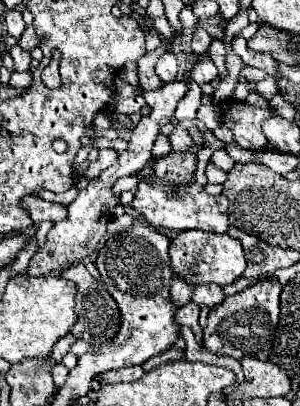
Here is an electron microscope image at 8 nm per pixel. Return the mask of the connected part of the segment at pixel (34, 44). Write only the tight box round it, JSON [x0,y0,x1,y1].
[18,26,42,50]

